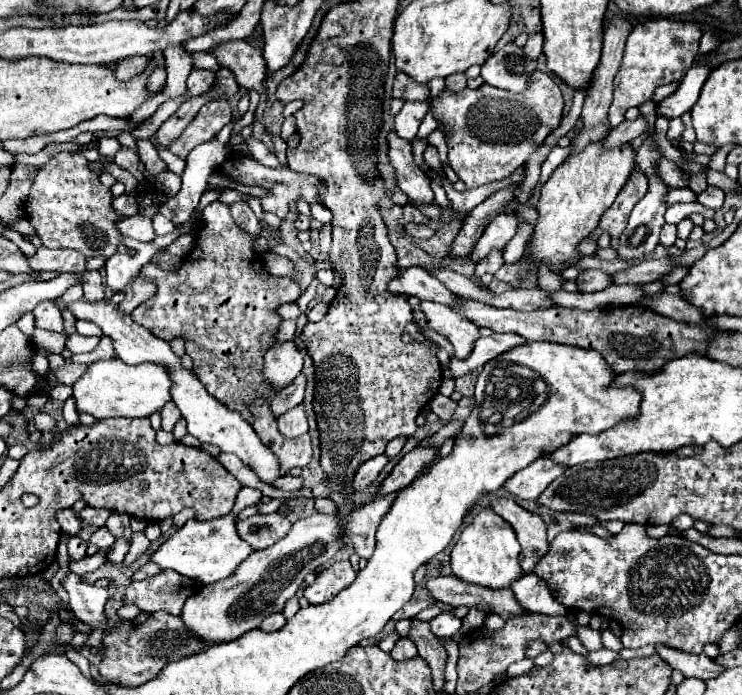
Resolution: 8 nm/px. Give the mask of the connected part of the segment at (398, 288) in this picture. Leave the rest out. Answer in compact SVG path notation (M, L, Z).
M422 268L400 270L398 278L394 278L394 282L390 282L388 290L394 292L394 294L416 296L420 300L440 302L440 304L446 304L446 306L458 306L458 298L440 280L432 278Z

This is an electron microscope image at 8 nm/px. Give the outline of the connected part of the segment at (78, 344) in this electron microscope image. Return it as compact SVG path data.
M74 332L74 334L68 336L66 348L68 348L72 354L92 352L92 350L98 346L98 342L100 342L100 338L84 338L84 336L80 336L78 332Z

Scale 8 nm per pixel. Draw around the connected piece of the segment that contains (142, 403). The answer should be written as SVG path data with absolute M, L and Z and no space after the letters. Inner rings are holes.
M100 360L88 366L84 376L74 384L74 398L76 408L80 412L88 412L94 418L142 418L160 412L166 402L172 400L170 396L170 372L166 366L158 364L140 364L128 366L120 360Z

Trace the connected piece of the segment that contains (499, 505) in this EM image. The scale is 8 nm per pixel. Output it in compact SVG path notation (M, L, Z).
M494 498L490 502L492 510L502 516L516 532L518 542L522 546L520 552L520 568L524 572L532 572L536 562L546 554L548 550L548 540L546 540L546 524L538 514L532 514L518 506L510 498Z

